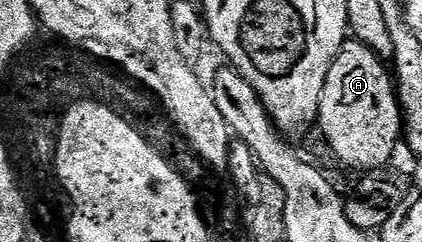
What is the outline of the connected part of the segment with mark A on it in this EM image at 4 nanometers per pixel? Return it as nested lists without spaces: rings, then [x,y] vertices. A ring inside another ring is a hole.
[[[355,38],[346,40],[343,49],[326,74],[326,86],[322,86],[318,125],[328,148],[348,168],[384,168],[396,152],[396,139],[402,136],[402,113],[396,99],[394,76],[387,65],[365,44]]]

